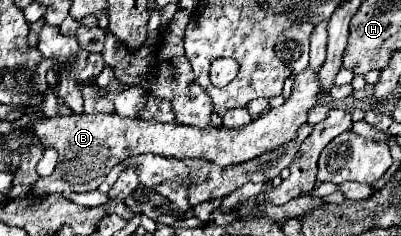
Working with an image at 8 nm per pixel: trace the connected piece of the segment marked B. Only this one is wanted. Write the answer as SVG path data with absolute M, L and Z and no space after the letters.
M304 70L294 76L294 88L290 98L278 106L270 108L266 114L258 116L242 128L196 128L184 126L178 122L160 124L146 122L140 118L122 118L118 114L72 114L72 116L54 116L54 118L36 118L30 126L38 134L44 146L58 150L58 164L48 178L40 178L32 192L40 196L64 194L64 192L92 192L112 170L114 164L128 156L136 154L160 154L172 158L202 158L218 166L230 166L238 162L252 160L264 152L280 148L282 144L296 138L296 130L306 122L308 110L316 104L320 96L318 74Z

